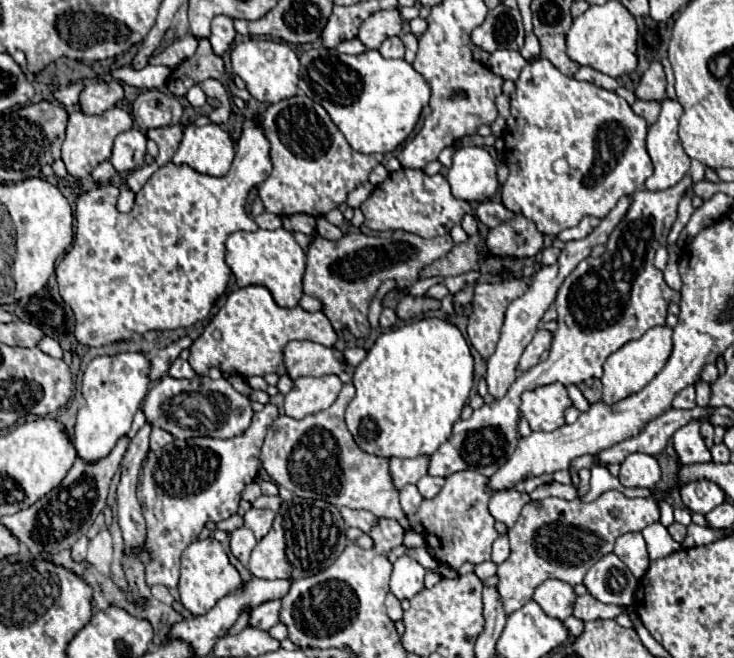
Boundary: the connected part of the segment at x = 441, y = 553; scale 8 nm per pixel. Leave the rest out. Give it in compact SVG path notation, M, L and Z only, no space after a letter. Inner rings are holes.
M459 471L455 475L449 475L439 495L435 495L431 501L423 499L421 507L415 513L407 515L407 519L413 525L407 531L423 533L433 559L437 563L449 565L455 571L463 563L479 565L483 561L489 561L493 541L501 535L495 529L495 519L487 507L491 497L493 491L485 475L479 475L477 471Z

